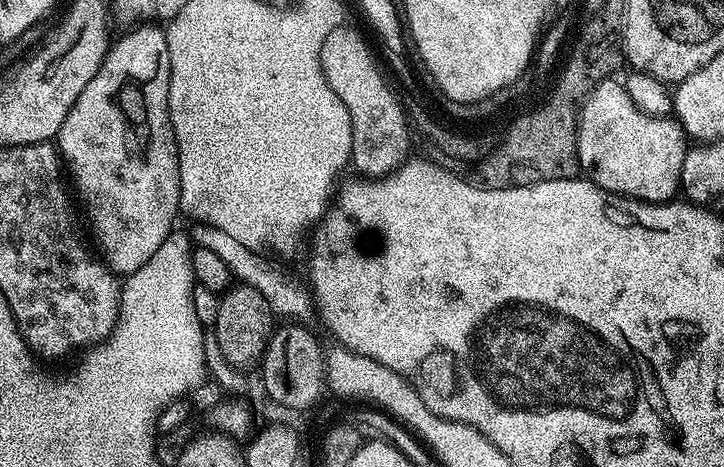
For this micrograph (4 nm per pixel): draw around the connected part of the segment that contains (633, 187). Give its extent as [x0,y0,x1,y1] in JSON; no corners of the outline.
[580,79,690,204]

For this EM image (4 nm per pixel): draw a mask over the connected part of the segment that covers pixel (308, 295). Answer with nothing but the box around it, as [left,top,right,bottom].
[190,223,314,322]

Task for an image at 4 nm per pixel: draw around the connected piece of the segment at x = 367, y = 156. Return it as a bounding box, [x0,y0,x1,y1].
[320,26,410,178]

